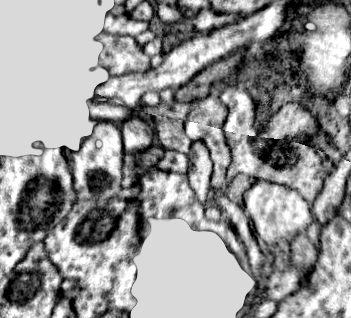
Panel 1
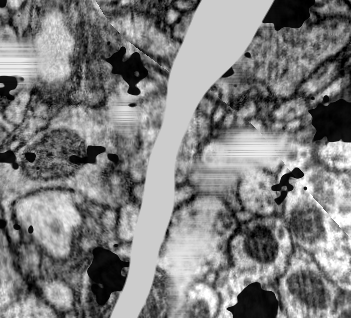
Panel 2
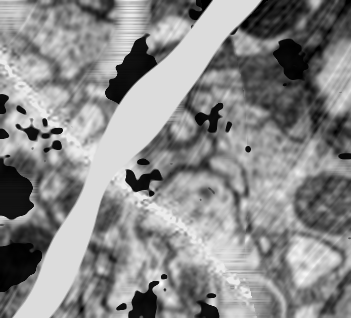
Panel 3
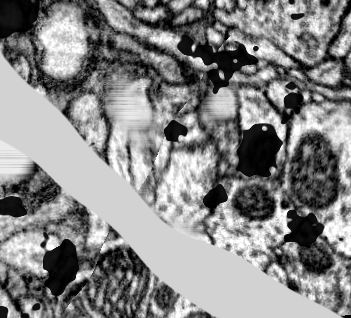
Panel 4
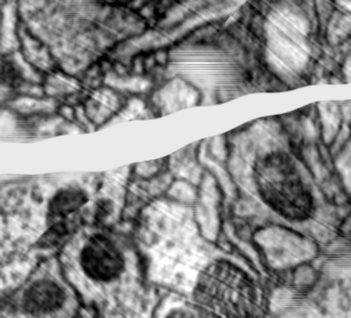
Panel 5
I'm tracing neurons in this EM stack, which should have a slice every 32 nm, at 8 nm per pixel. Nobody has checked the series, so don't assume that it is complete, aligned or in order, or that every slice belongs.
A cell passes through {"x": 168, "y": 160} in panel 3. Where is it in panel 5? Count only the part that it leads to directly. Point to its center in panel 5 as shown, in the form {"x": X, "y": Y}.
{"x": 140, "y": 191}

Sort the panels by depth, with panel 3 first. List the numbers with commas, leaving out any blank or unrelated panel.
3, 2, 5, 1, 4

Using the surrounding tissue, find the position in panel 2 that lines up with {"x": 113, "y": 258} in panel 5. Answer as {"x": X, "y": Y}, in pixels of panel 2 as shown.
{"x": 251, "y": 240}

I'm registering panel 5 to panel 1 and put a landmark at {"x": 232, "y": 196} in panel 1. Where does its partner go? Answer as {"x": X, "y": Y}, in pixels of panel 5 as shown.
{"x": 243, "y": 234}

